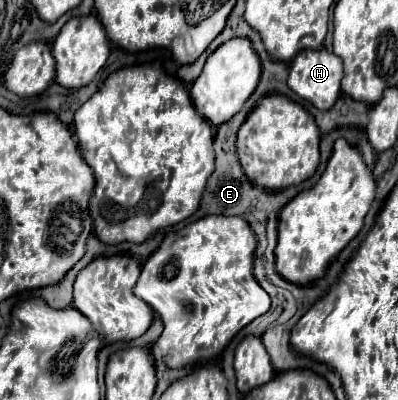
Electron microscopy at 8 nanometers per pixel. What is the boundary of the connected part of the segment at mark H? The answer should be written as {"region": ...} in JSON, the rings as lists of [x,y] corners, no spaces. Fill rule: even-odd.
{"region":[[[306,49],[290,65],[288,87],[310,101],[316,109],[328,111],[340,97],[342,59],[326,49]]]}

